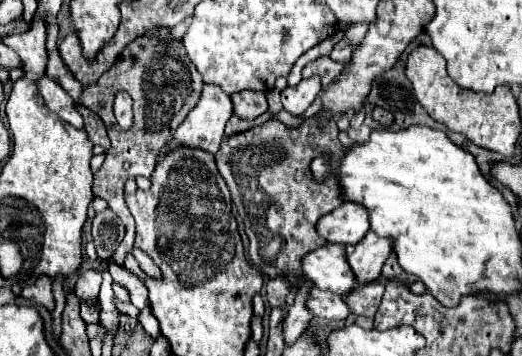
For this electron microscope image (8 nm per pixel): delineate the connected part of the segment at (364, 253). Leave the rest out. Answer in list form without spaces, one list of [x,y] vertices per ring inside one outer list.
[[[369,231],[357,245],[349,245],[347,261],[351,265],[357,283],[377,281],[389,253],[391,253],[391,241],[377,237],[373,231]]]

